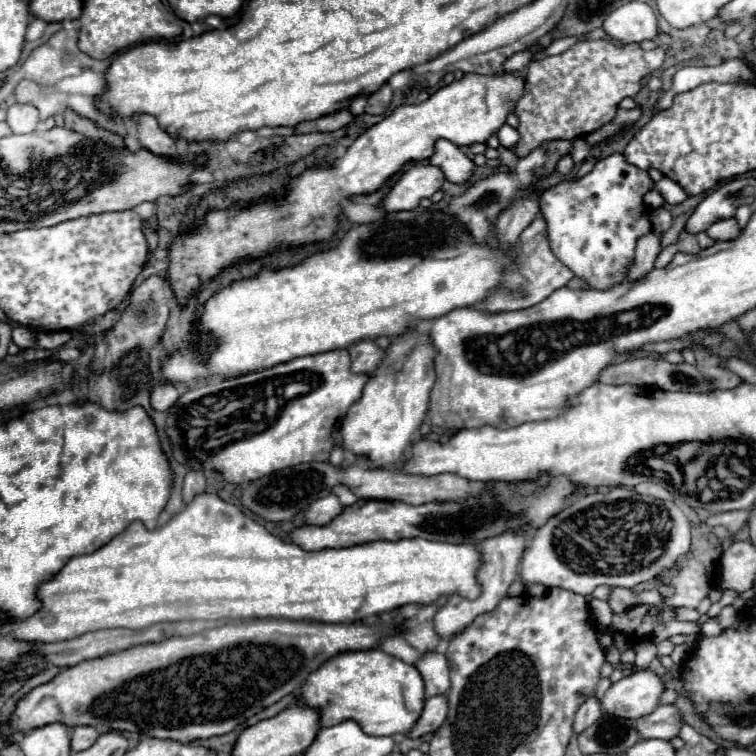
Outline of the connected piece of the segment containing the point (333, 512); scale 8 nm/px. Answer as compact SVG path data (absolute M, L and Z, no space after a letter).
M330 494L326 498L320 498L320 500L312 502L310 508L306 510L304 518L306 518L306 524L310 524L310 526L326 526L340 512L342 512L342 504L340 504L338 496L336 494Z

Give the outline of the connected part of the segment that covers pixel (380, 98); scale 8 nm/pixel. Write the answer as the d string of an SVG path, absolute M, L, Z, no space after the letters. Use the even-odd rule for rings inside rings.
M384 84L380 90L376 90L366 104L366 114L384 114L392 102L392 88Z

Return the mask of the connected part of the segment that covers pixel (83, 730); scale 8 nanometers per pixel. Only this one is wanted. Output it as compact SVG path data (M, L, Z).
M80 726L80 728L72 728L70 736L72 736L72 750L74 750L74 752L80 752L80 750L90 748L90 746L98 740L100 734L98 734L96 728Z

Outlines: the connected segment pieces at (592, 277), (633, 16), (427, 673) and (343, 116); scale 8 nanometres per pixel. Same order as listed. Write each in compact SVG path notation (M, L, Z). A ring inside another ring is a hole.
M612 154L596 162L594 170L582 176L580 180L564 180L548 188L540 198L540 212L546 220L550 248L556 258L566 264L578 278L584 278L590 288L610 288L624 280L628 266L634 260L636 240L652 230L648 218L648 208L644 206L642 196L652 190L654 182L646 170L640 170L624 160L622 154Z
M632 2L616 8L602 24L604 32L626 44L652 40L658 34L658 20L646 2Z
M426 652L414 664L424 678L426 684L426 698L436 694L446 694L450 690L450 676L448 676L448 660L444 654Z
M340 110L328 116L322 116L318 120L310 120L310 122L300 122L296 126L296 134L304 134L304 132L334 132L340 130L344 126L348 126L354 120L354 114L350 110Z

